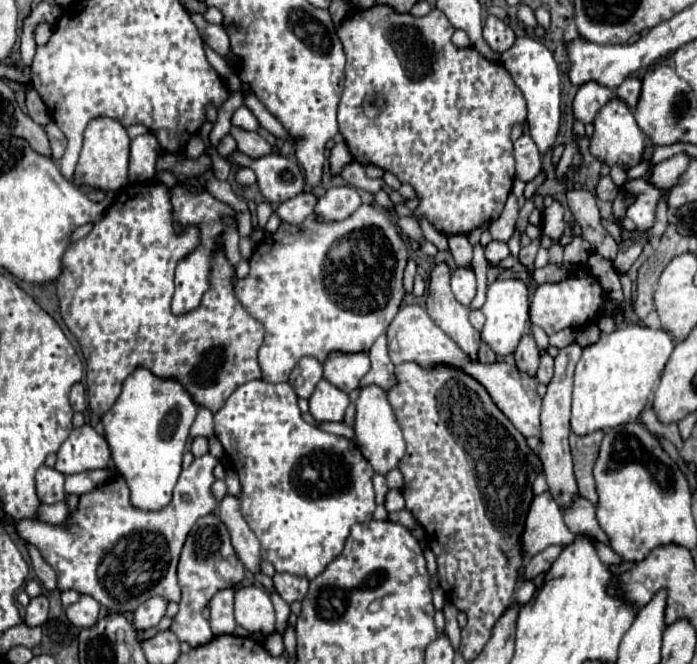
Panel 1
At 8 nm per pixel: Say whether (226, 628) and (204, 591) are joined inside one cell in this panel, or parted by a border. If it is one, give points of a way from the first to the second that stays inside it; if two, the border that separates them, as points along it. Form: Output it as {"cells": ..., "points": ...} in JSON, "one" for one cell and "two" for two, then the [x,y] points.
{"cells":"two","points":[[209,606],[210,601],[215,597],[215,594],[217,592],[220,592],[222,589],[235,590]]}

